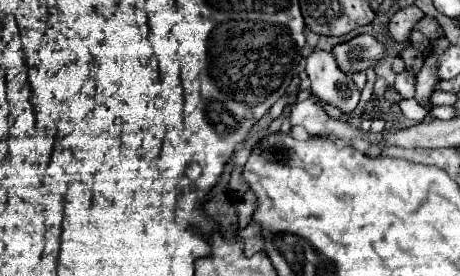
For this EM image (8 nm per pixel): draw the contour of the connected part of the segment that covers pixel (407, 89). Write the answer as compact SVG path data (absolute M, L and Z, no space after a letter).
M405 71L401 75L395 77L395 85L393 85L405 99L411 99L415 95L415 75Z

